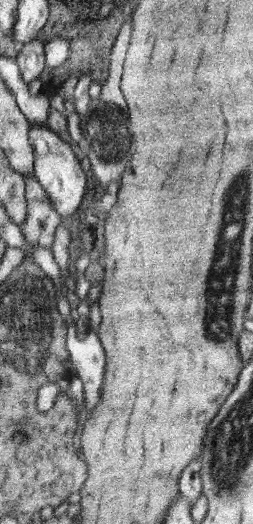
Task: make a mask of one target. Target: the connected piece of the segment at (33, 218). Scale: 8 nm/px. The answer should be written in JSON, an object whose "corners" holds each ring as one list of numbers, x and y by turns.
{"corners":[[26,177,24,181,27,185,28,206,25,221,20,227,21,233,30,245,51,247,55,239,55,229,62,217,36,178]]}

